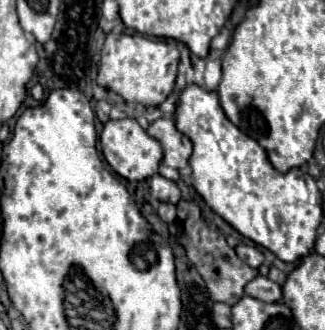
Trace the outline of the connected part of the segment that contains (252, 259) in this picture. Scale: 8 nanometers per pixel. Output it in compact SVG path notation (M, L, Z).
M245 243L237 245L235 251L237 251L237 255L239 255L249 267L255 267L255 269L257 269L259 265L263 265L263 261L265 261L263 253L261 253L257 247L251 247L251 245L245 245Z

